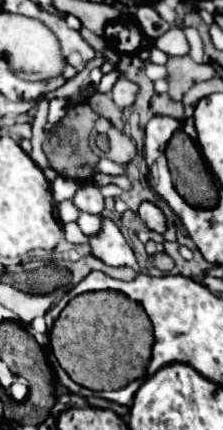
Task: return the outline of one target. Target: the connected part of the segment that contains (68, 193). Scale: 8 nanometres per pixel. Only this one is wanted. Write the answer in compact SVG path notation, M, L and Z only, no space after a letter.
M60 176L52 182L52 196L56 203L72 199L76 190L78 190L78 184L74 180L68 180L68 178Z

